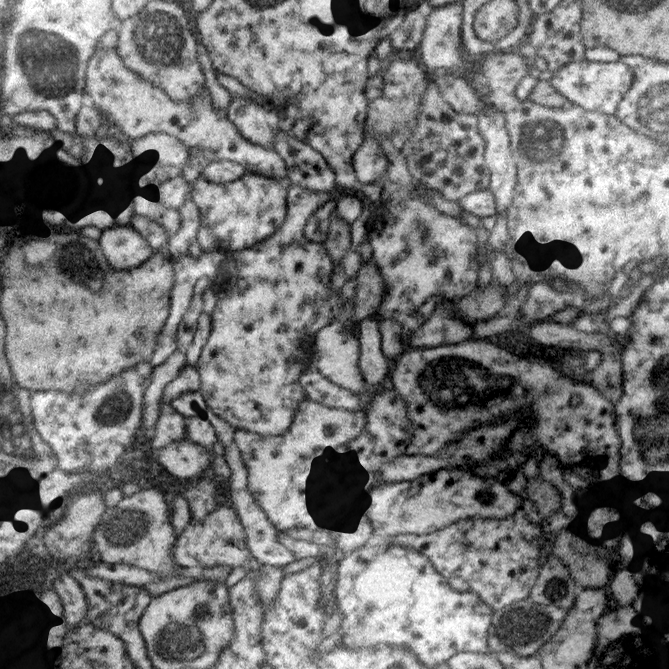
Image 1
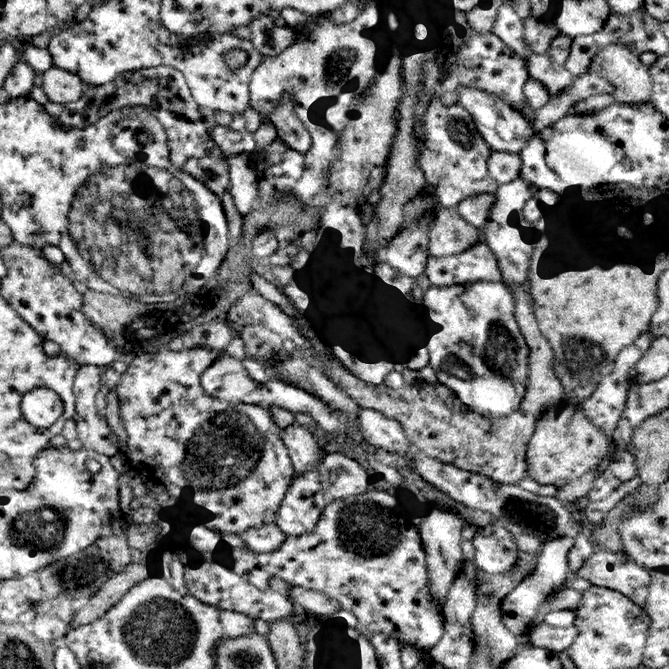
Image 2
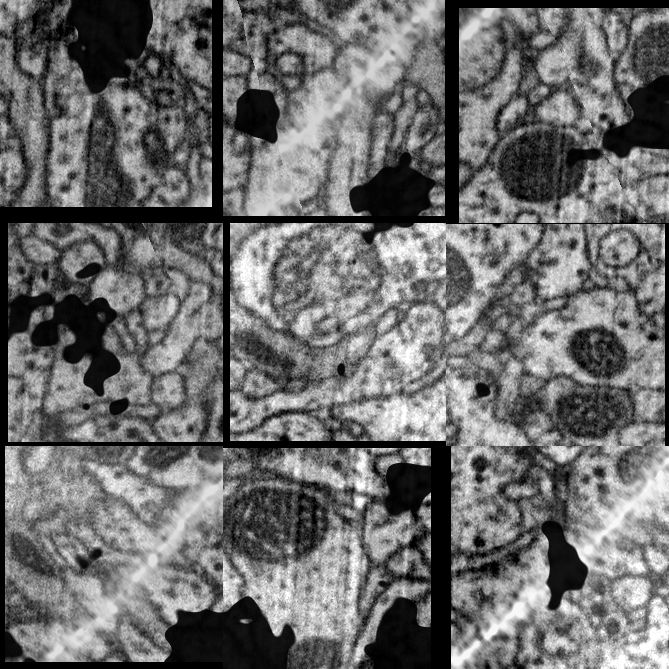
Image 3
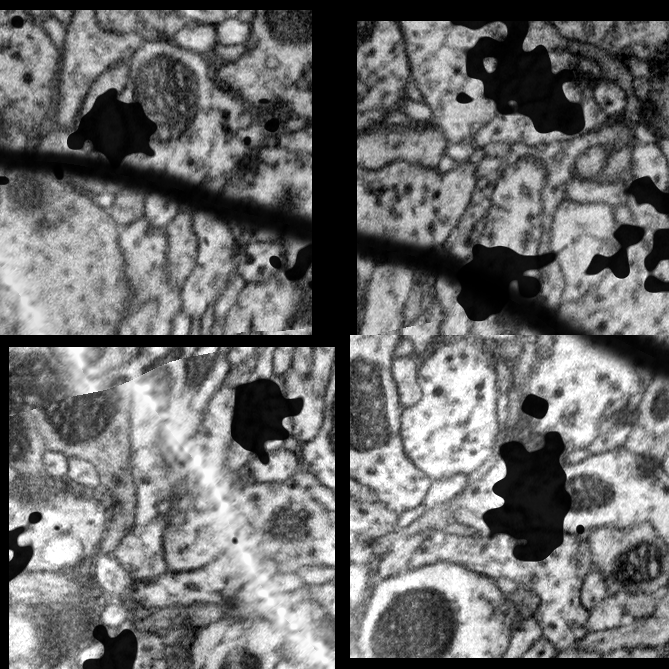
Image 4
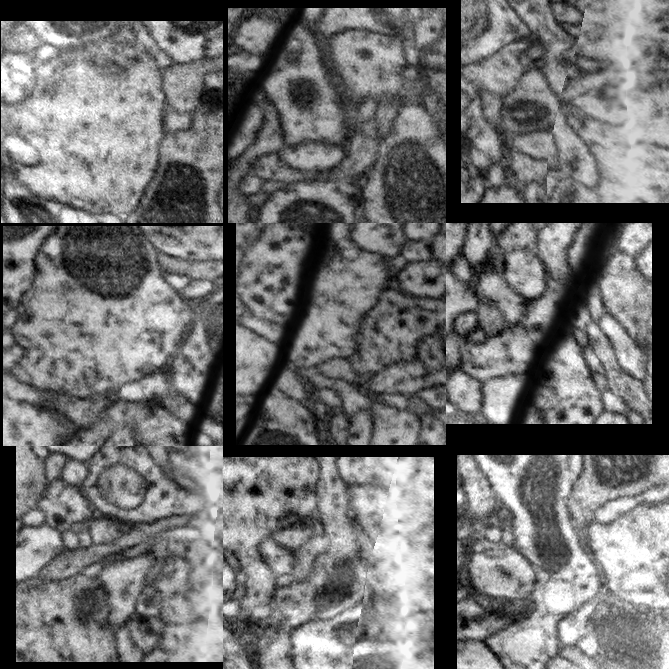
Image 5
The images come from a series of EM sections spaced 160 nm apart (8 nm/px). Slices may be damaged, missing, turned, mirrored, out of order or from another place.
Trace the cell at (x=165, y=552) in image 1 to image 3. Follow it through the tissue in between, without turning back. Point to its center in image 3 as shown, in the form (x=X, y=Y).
(x=184, y=599)

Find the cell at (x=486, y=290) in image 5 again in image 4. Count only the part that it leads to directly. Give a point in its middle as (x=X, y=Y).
(x=382, y=321)

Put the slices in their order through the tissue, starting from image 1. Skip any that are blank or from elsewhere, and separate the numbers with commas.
1, 5, 4, 3, 2

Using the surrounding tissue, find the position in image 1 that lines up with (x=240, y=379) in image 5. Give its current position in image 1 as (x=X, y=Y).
(x=426, y=523)

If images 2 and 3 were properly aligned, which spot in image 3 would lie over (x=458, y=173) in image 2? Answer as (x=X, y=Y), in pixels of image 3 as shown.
(x=229, y=25)

